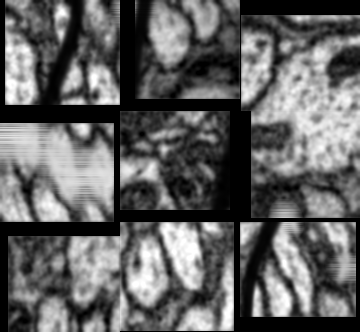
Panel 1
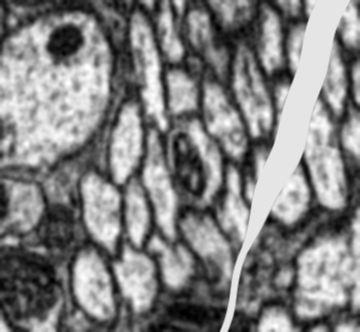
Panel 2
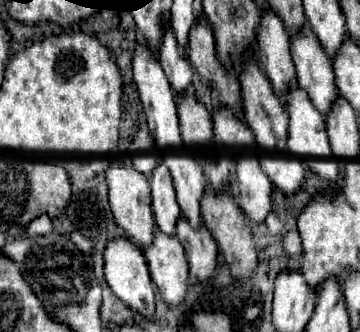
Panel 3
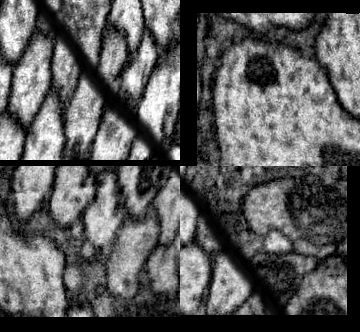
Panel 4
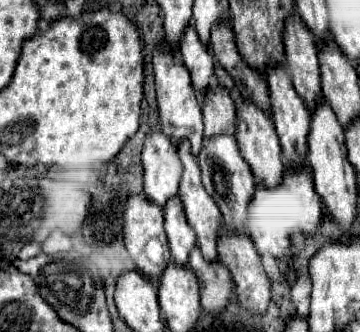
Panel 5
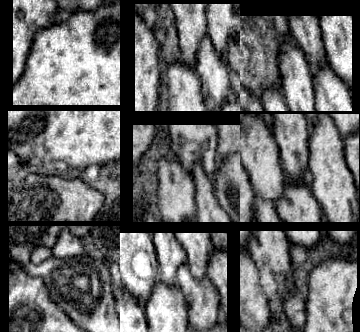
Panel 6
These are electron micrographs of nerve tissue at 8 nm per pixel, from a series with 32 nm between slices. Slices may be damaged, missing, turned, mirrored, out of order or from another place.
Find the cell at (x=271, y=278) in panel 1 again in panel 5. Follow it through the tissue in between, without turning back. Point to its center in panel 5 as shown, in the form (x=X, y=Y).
(x=182, y=241)

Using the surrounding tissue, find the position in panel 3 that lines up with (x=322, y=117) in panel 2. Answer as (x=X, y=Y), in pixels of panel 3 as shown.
(x=306, y=105)

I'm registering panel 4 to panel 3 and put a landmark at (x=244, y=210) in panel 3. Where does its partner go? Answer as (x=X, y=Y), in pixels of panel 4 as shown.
(x=114, y=230)

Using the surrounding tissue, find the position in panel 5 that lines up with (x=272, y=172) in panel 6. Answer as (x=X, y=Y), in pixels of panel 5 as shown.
(x=274, y=169)

